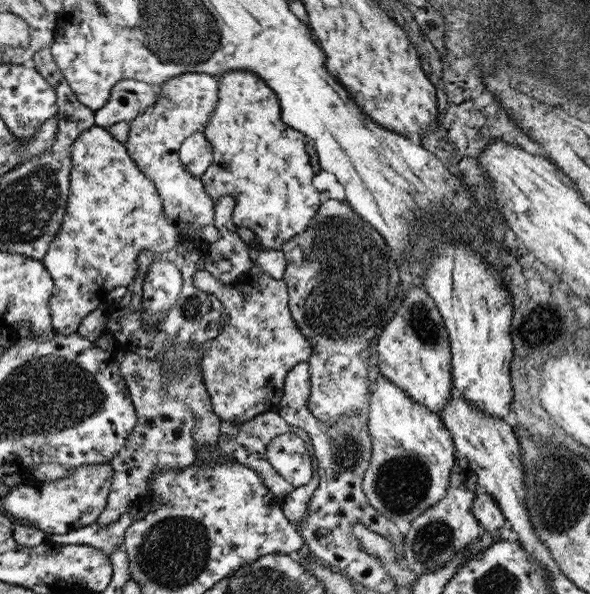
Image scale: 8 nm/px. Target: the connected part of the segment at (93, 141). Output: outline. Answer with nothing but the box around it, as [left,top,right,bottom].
[42,126,179,335]

